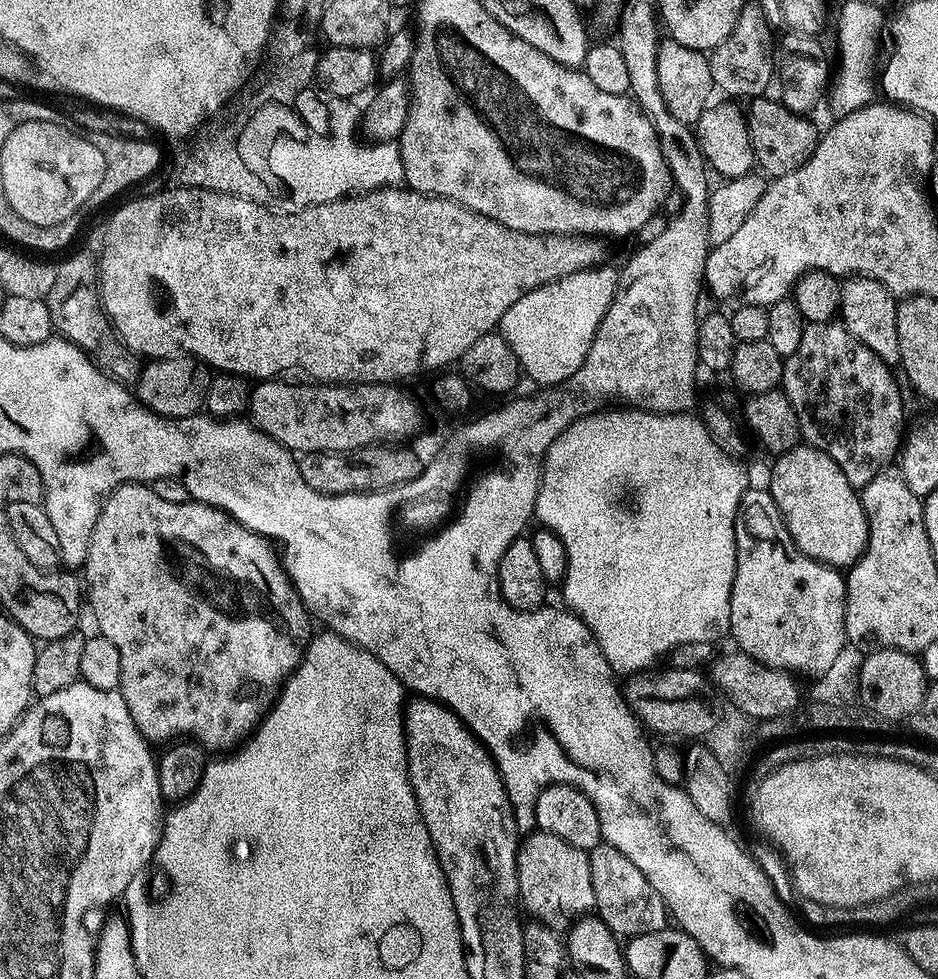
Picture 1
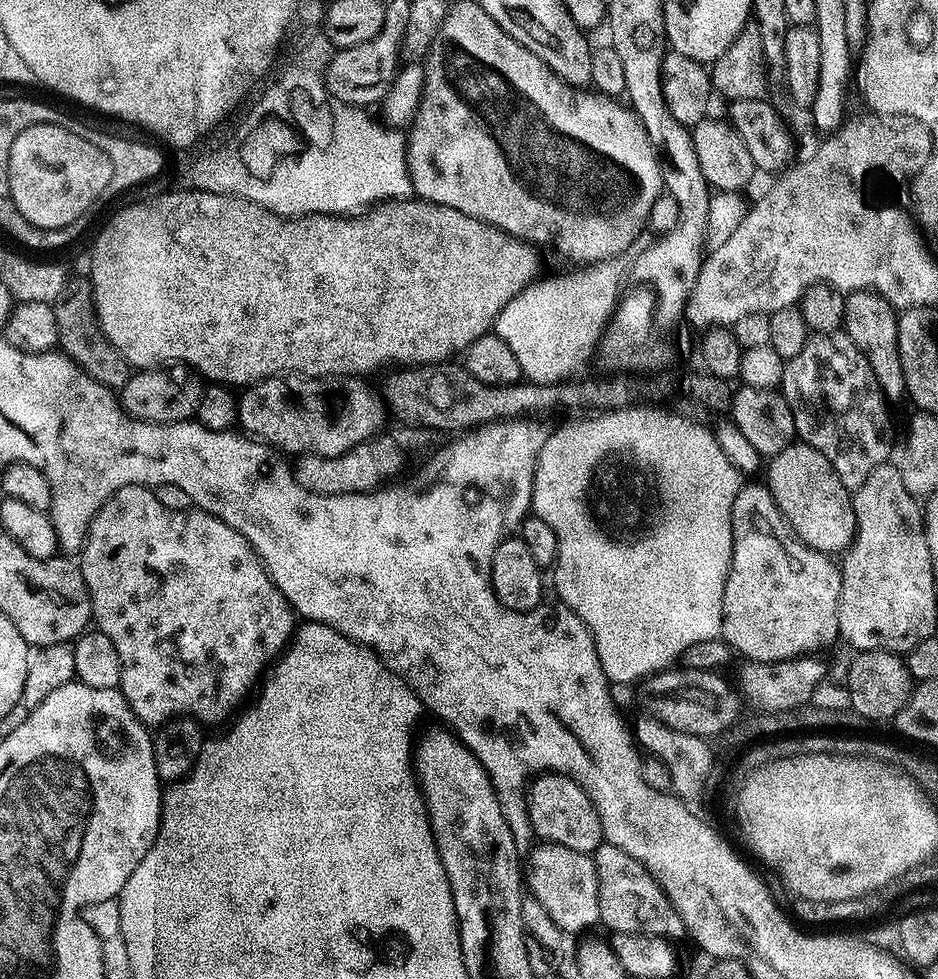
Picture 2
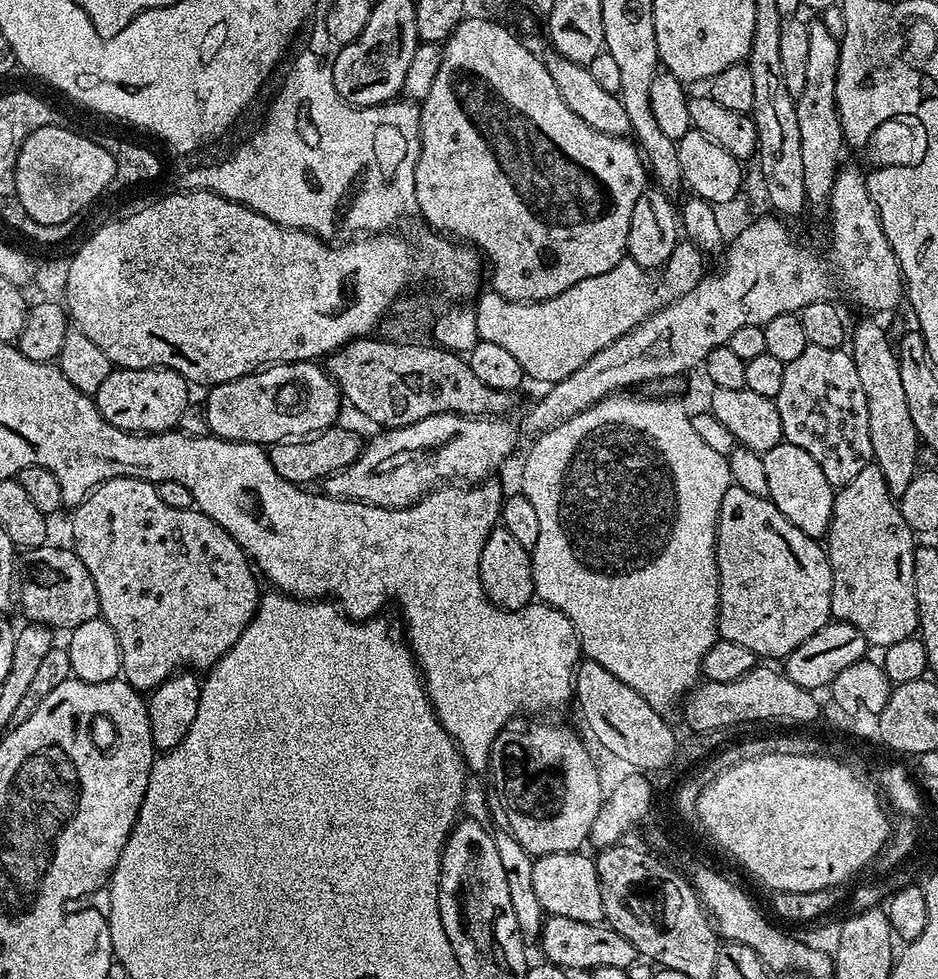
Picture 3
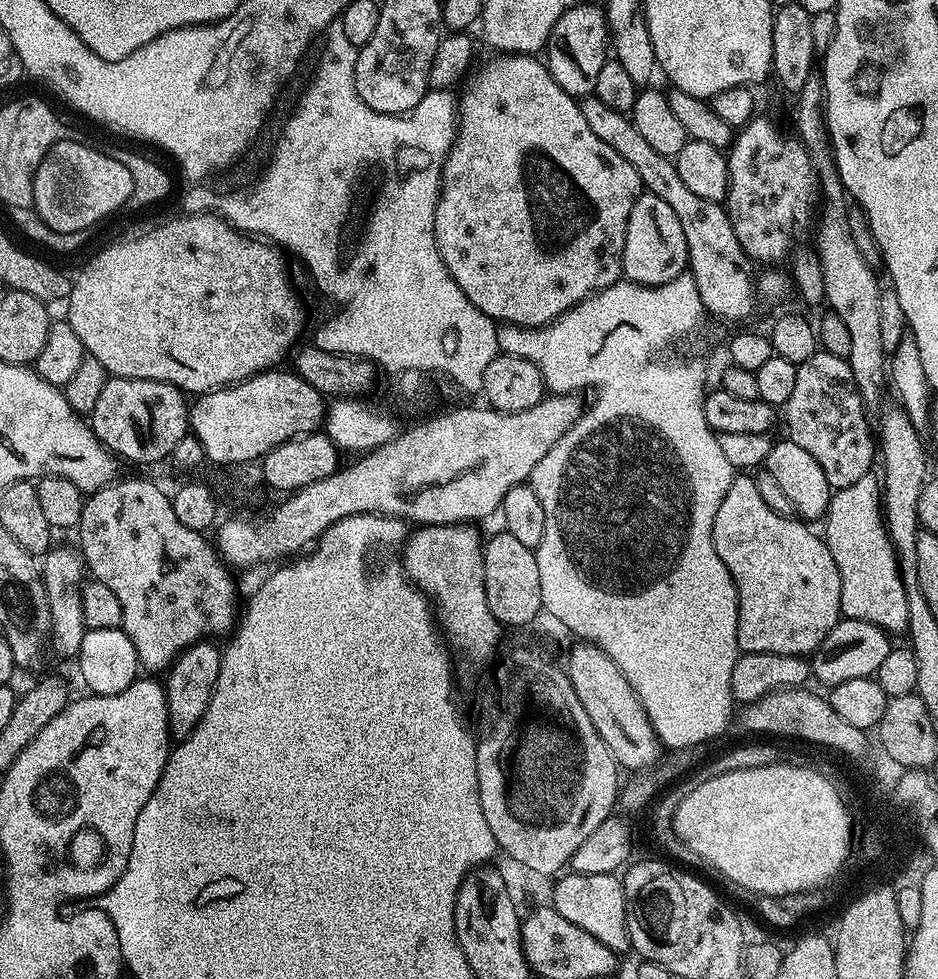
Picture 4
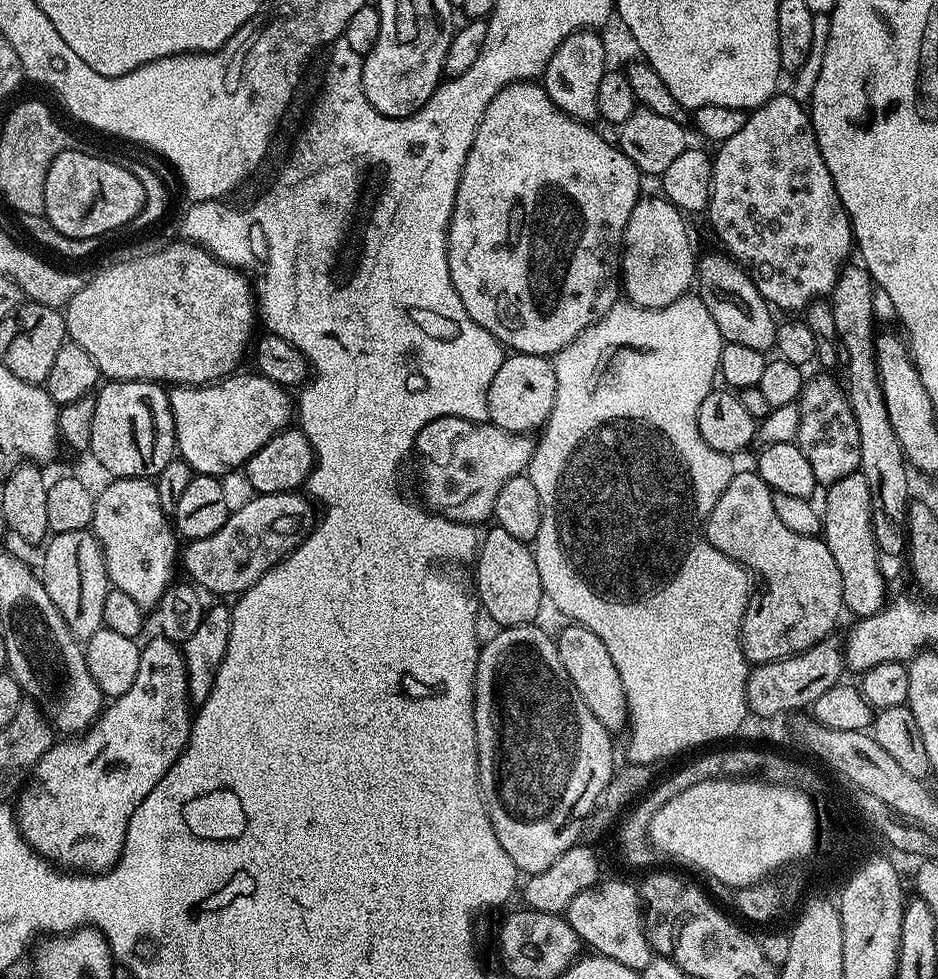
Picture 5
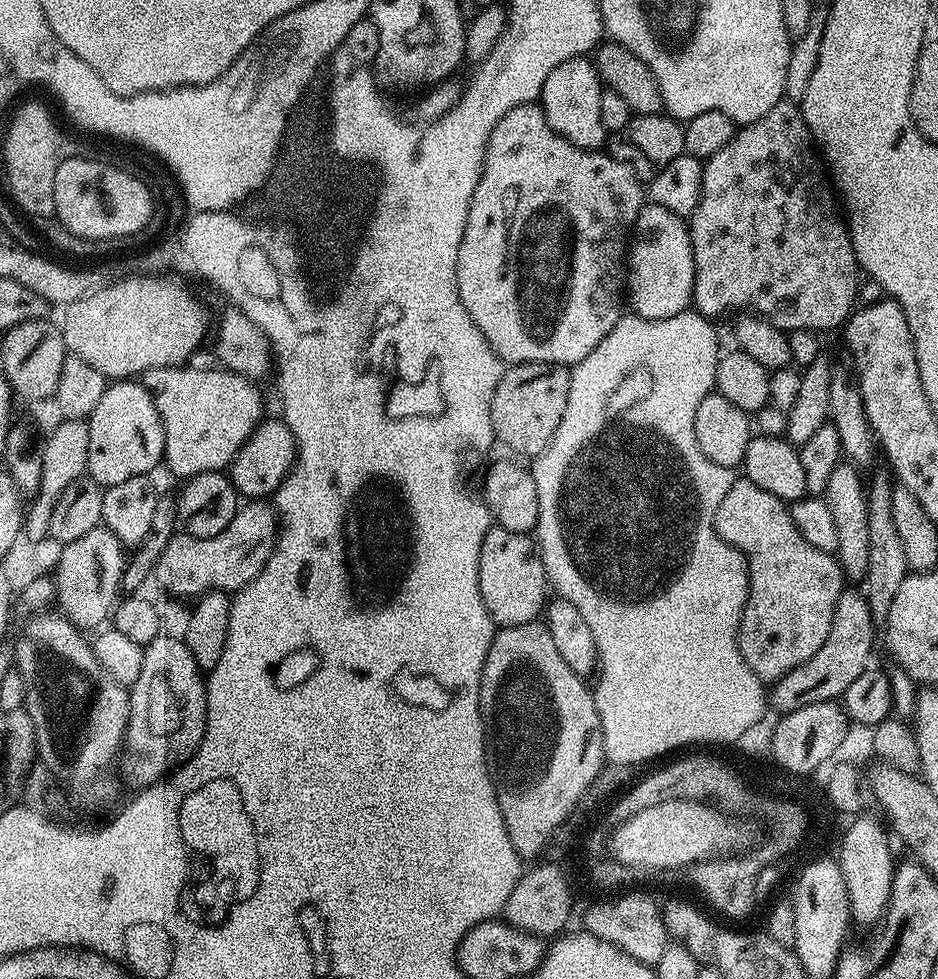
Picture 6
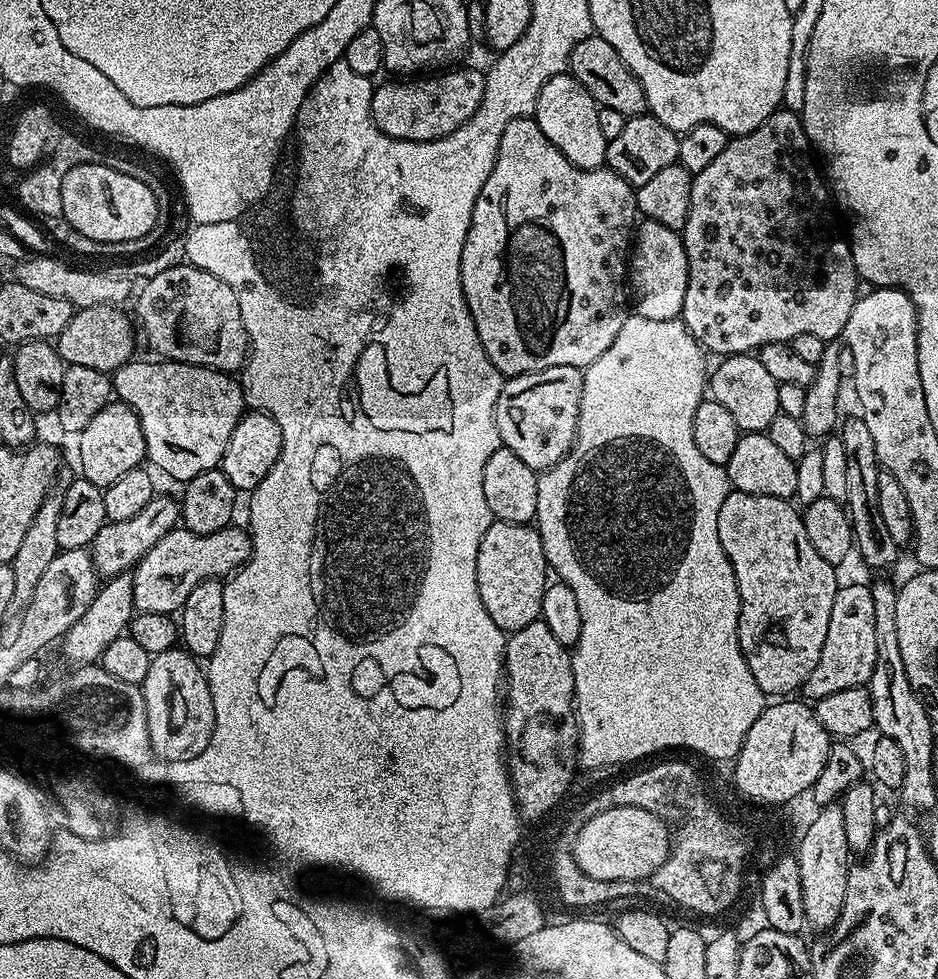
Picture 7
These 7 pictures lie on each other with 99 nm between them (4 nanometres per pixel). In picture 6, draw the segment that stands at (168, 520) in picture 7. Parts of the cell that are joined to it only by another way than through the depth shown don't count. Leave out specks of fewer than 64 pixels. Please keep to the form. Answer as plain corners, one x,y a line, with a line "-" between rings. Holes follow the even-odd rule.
103,526
82,534
82,538
74,538
74,542
63,545
60,556
54,560
55,603
60,604
59,611
81,630
99,629
105,623
103,620
113,615
114,605
118,600
116,591
119,593
122,588
125,563
124,545
111,530

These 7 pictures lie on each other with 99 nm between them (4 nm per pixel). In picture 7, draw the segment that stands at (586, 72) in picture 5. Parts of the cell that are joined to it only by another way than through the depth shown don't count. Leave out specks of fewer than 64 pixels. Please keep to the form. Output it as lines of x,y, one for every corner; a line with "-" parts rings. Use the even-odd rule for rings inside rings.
560,72
550,78
546,86
542,86
534,118
542,134
546,134
546,138
550,138
550,142
554,142
554,146
558,146
558,150
562,150
562,154
566,154
566,158
574,162
574,166
602,168
605,167
604,155
609,140
602,138
602,130
598,127
599,109
600,105
586,90
586,86
582,86
582,82
575,80
568,72

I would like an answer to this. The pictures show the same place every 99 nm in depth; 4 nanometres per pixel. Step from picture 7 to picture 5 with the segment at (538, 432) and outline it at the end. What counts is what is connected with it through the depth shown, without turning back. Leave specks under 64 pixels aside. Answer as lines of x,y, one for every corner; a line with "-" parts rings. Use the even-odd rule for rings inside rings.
534,354
505,355
502,366
498,366
498,374
494,374
494,382
490,382
488,391
487,419
494,426
507,432
532,434
543,429
552,419
556,408
556,365
547,356

